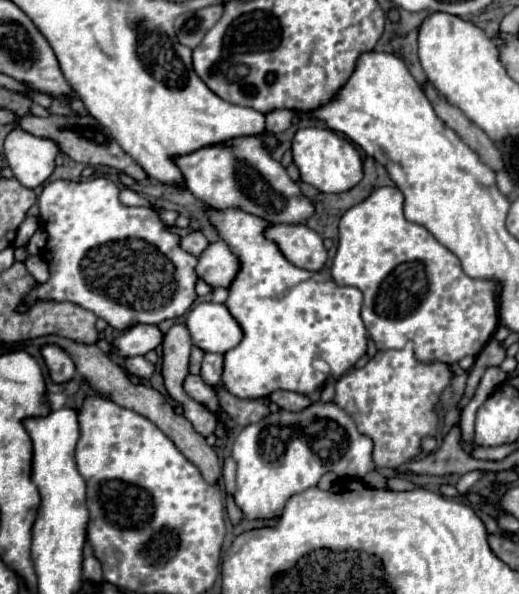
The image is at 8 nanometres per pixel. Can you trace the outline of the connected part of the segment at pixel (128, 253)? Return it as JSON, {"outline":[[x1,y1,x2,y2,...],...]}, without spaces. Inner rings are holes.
{"outline":[[107,178,93,180,55,180,49,182,39,196,39,222,47,232,47,246,43,260,49,266,49,280,35,284,33,290,17,306,17,312,29,310,39,300,73,302,81,308,95,312,109,326,127,330,135,324,159,324,167,318,183,316,195,302,195,264,193,254,181,250,179,236,167,232,157,212,149,206,129,208,119,202,119,186]]}

